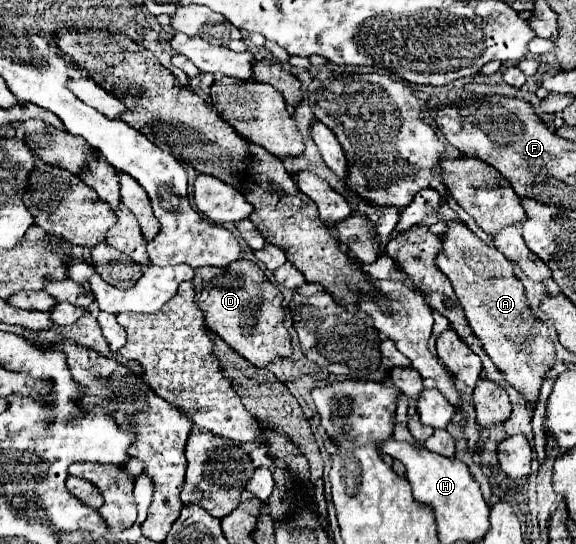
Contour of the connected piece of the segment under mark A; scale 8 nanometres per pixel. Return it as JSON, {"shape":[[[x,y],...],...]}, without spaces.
{"shape":[[[447,222],[443,250],[435,262],[451,280],[467,322],[473,334],[481,340],[483,350],[503,378],[523,396],[525,408],[533,416],[539,408],[541,382],[555,364],[555,348],[547,324],[531,314],[527,294],[521,280],[513,274],[511,260],[507,260],[495,246],[487,246],[463,222]]]}

